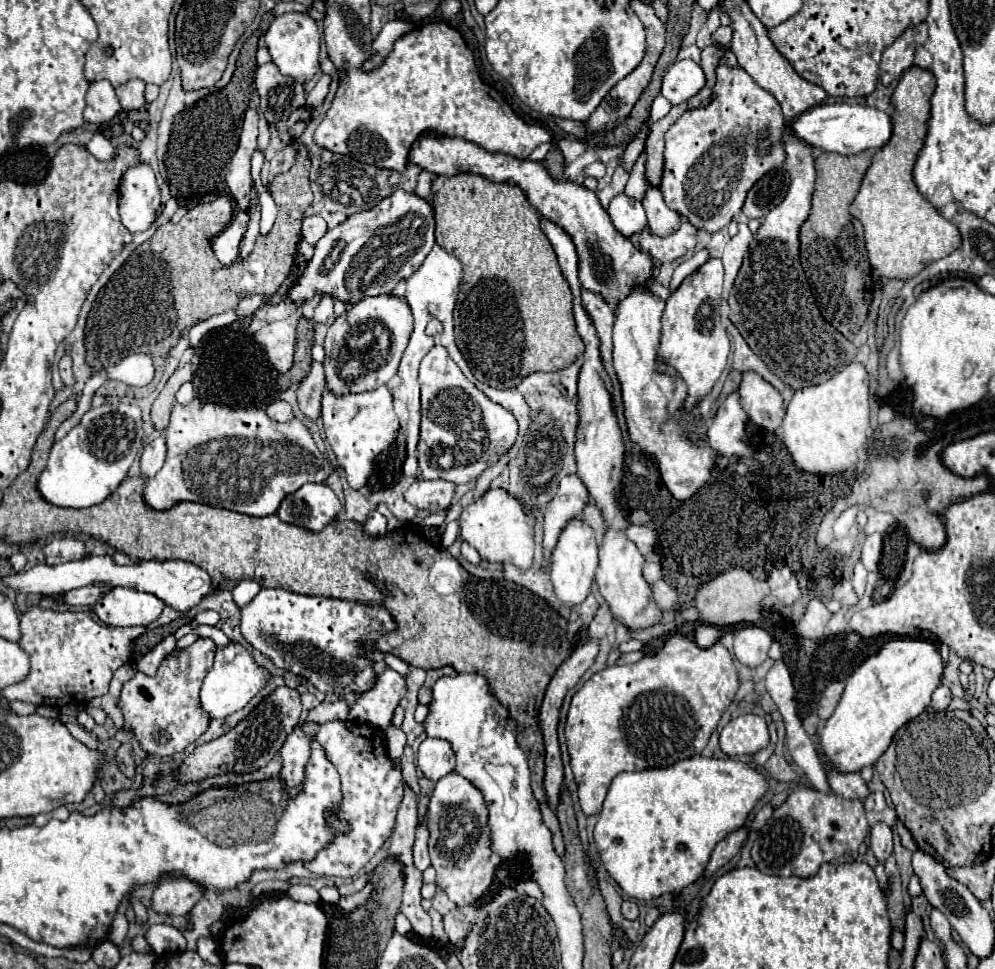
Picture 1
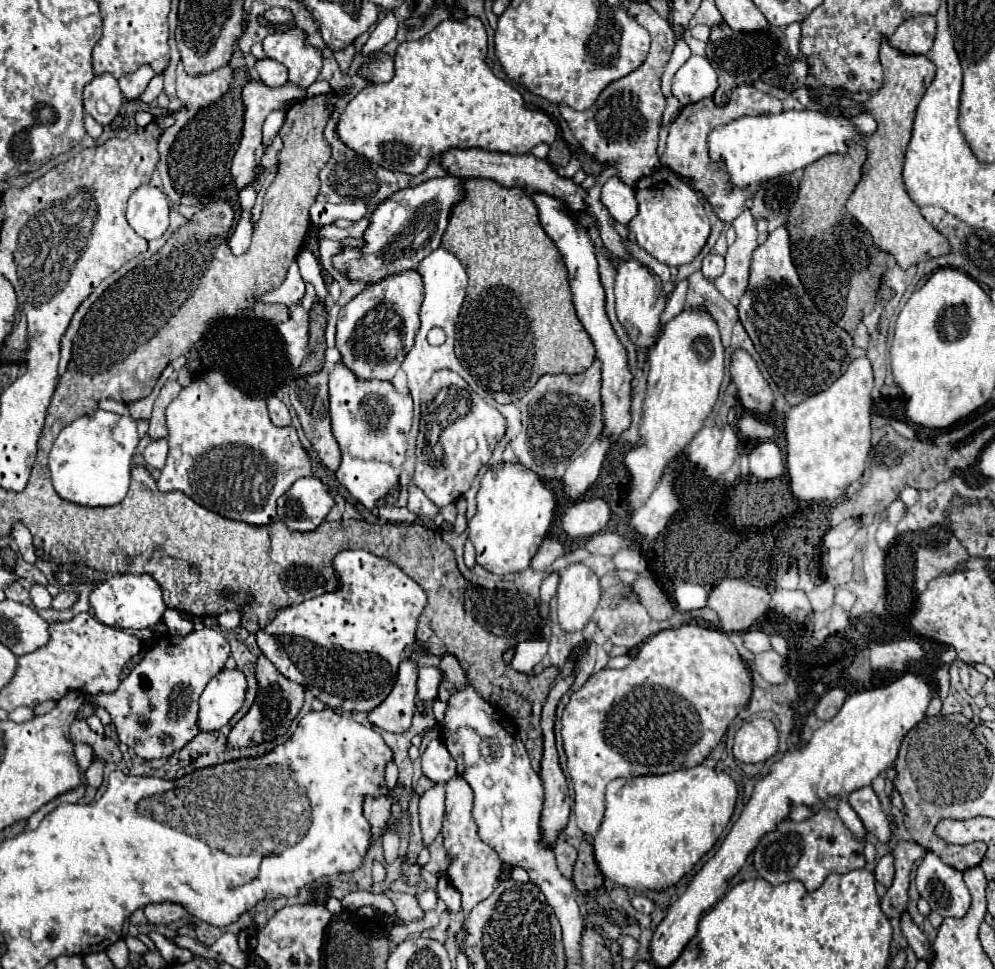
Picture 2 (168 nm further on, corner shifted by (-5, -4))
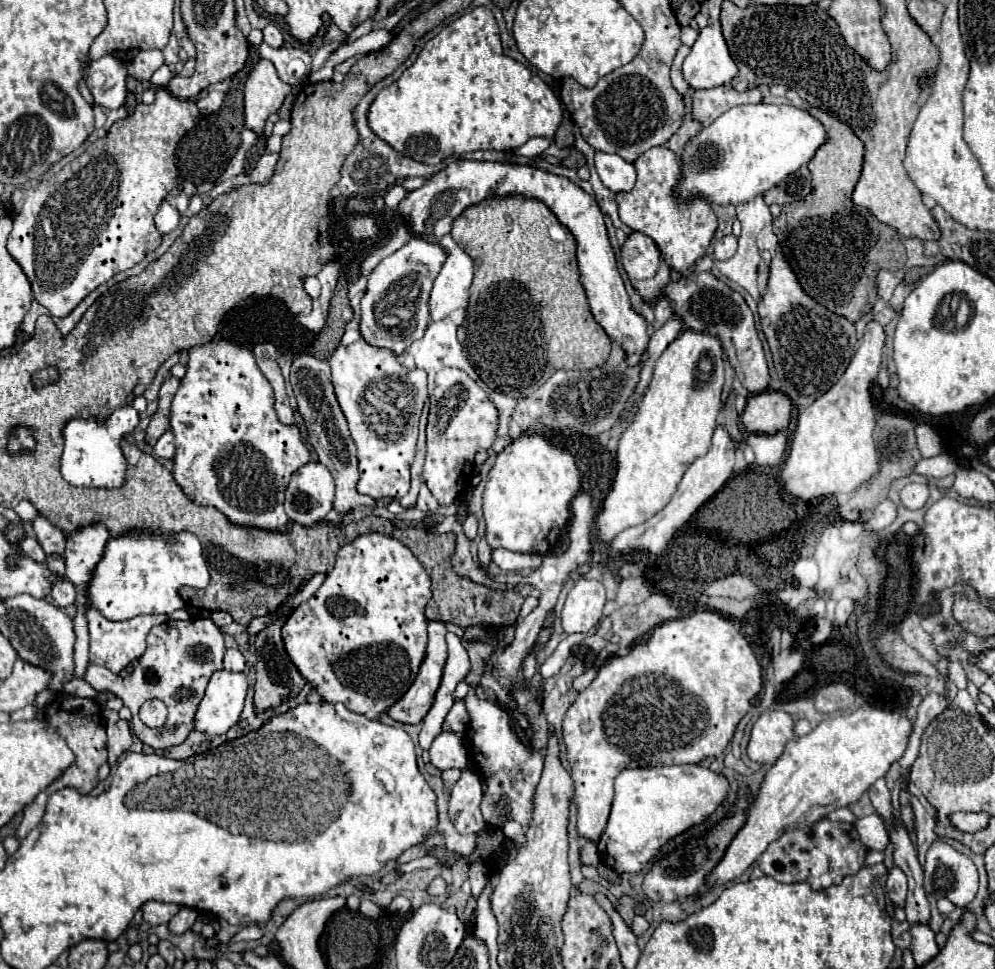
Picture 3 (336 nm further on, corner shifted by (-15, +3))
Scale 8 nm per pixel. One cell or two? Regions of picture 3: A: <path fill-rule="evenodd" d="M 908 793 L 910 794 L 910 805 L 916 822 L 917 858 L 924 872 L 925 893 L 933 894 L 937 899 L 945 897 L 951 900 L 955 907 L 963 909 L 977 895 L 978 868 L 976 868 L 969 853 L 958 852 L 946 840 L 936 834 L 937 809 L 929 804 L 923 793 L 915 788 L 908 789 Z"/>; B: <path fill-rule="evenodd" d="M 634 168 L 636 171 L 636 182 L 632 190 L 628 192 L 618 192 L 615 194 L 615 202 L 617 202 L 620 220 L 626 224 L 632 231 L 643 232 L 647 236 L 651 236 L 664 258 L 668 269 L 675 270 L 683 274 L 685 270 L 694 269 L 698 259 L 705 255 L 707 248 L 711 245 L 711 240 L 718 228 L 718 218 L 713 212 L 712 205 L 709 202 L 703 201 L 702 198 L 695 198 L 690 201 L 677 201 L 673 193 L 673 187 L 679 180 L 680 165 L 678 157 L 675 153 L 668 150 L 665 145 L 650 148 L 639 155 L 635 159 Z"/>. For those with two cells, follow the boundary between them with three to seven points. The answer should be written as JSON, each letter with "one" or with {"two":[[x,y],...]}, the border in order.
{"A":{"two":[[941,838],[937,838],[926,850],[923,866]]},"B":"one"}

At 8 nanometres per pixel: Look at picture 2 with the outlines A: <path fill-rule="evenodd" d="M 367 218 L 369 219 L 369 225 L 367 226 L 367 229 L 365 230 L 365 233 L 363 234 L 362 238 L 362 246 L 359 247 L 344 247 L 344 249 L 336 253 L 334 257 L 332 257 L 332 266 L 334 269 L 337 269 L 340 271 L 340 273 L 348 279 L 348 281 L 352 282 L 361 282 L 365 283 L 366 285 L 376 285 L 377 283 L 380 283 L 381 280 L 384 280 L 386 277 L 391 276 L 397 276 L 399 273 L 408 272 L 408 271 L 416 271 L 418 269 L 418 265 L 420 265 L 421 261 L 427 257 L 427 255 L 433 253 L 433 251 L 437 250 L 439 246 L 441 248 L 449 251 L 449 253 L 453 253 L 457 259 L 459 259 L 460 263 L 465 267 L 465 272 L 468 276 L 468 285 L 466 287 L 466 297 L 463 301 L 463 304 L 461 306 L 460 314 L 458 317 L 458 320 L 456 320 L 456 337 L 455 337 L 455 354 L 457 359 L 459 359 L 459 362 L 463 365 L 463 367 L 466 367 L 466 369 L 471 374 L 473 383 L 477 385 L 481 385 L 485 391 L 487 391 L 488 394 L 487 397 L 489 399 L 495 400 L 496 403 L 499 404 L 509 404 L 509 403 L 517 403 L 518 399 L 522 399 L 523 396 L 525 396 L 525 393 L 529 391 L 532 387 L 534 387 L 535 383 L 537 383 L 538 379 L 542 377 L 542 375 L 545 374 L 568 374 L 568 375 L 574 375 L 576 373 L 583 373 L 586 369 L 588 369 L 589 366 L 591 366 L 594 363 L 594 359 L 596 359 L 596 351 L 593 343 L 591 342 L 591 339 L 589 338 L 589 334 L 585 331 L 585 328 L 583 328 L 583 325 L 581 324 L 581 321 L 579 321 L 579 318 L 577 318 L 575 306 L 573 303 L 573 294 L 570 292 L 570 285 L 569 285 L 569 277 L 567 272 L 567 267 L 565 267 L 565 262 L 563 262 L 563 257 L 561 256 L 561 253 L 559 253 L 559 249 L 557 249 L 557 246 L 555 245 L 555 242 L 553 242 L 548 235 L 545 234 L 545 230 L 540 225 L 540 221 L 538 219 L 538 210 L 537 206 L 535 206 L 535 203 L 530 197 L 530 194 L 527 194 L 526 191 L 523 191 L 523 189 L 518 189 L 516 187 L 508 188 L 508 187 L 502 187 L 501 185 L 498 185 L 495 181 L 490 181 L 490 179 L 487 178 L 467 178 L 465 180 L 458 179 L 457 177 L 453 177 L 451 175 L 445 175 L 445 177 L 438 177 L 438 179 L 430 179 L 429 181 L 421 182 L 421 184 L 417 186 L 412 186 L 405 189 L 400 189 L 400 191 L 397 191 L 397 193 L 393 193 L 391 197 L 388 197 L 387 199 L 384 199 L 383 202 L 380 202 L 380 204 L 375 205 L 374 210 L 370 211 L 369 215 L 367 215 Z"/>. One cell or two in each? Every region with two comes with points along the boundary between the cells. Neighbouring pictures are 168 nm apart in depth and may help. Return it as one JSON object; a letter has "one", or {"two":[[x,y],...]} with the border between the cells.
{"A":{"two":[[462,180],[461,197],[450,209],[445,230],[441,237],[441,245]]}}

